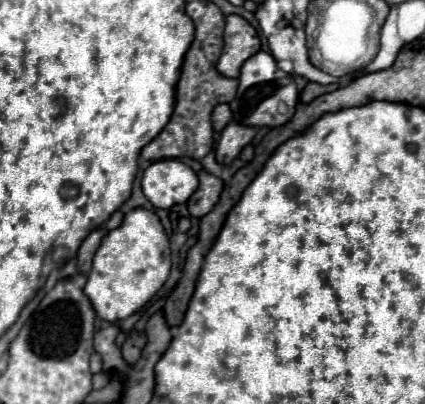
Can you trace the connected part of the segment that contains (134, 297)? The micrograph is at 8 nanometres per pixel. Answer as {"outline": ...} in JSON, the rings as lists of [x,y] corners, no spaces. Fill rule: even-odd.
{"outline":[[[136,208],[126,214],[120,228],[102,238],[84,292],[102,320],[118,322],[138,312],[162,288],[170,266],[170,244],[158,216],[152,210]]]}

